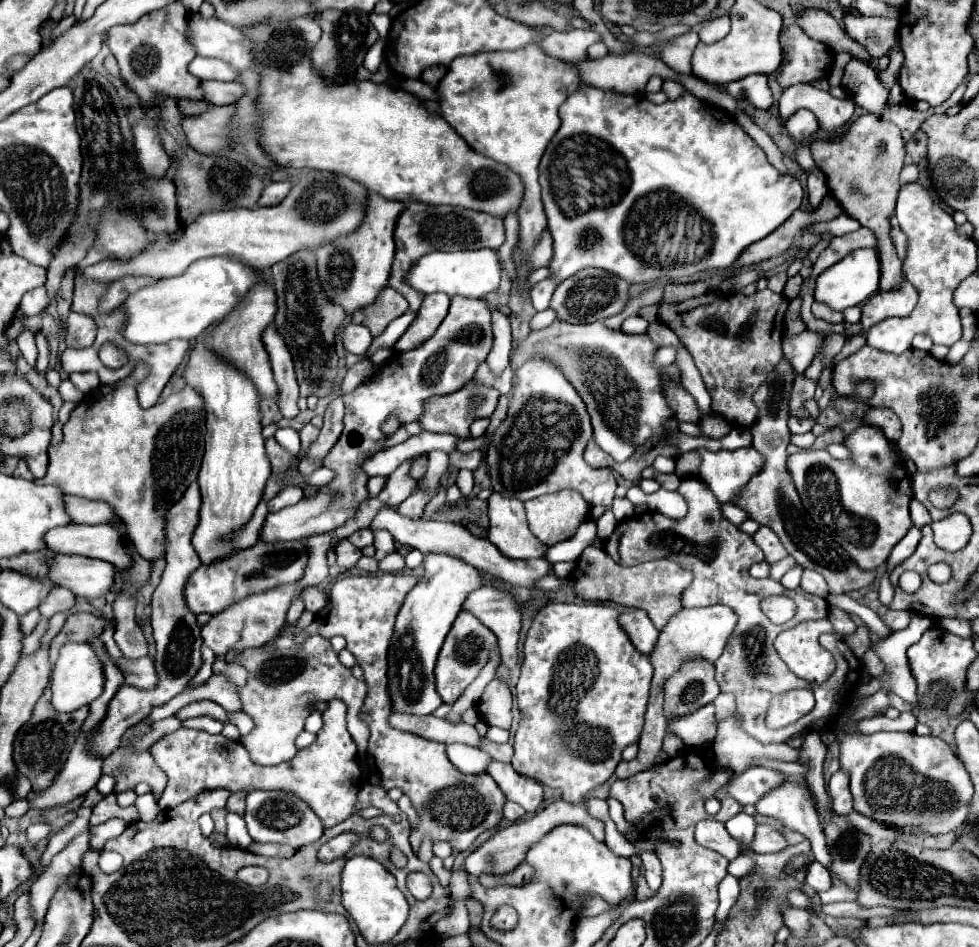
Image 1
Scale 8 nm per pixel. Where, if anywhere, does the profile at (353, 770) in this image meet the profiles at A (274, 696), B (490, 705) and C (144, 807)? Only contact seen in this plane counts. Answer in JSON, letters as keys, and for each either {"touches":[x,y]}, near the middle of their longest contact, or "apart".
{"A":{"touches":[347,724]},"B":"apart","C":{"touches":[159,806]}}

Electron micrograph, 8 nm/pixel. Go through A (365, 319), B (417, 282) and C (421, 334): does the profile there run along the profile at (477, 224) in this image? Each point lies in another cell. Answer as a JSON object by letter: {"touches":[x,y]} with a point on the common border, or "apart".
{"A":{"touches":[401,294]},"B":{"touches":[442,251]},"C":{"touches":[420,304]}}

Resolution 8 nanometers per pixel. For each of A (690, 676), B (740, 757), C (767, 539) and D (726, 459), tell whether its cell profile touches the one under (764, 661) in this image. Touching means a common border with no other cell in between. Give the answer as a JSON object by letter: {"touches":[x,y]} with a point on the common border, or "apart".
{"A":{"touches":[715,678]},"B":{"touches":[753,736]},"C":{"touches":[759,547]},"D":{"touches":[710,489]}}

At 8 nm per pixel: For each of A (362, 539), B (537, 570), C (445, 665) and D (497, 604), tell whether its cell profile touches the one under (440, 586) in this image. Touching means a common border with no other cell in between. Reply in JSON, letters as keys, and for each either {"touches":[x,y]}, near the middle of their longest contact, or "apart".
{"A":"apart","B":{"touches":[458,557]},"C":{"touches":[438,656]},"D":{"touches":[469,593]}}

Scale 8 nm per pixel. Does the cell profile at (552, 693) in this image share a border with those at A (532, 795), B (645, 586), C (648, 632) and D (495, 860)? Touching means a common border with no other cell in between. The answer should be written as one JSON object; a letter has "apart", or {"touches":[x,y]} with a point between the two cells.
{"A":{"touches":[525,775]},"B":{"touches":[600,601]},"C":{"touches":[629,636]},"D":{"touches":[587,812]}}

